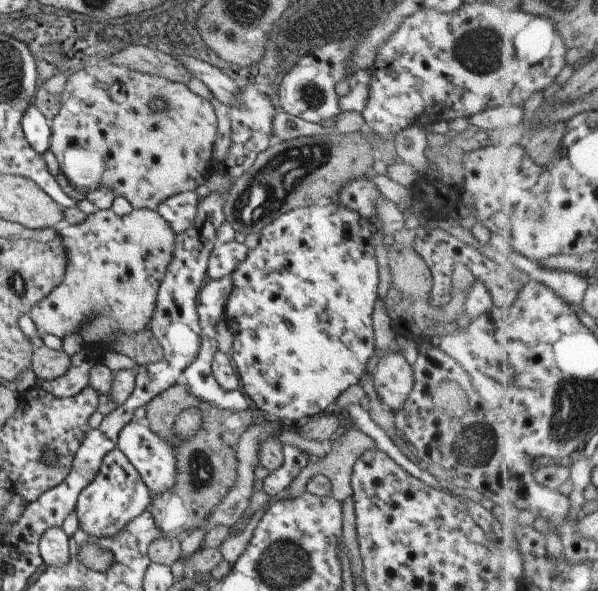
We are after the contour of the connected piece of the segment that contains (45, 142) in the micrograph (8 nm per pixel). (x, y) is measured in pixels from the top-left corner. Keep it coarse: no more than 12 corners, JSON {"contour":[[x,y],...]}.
{"contour":[[35,104],[22,116],[26,141],[43,157],[51,144],[50,121]]}

